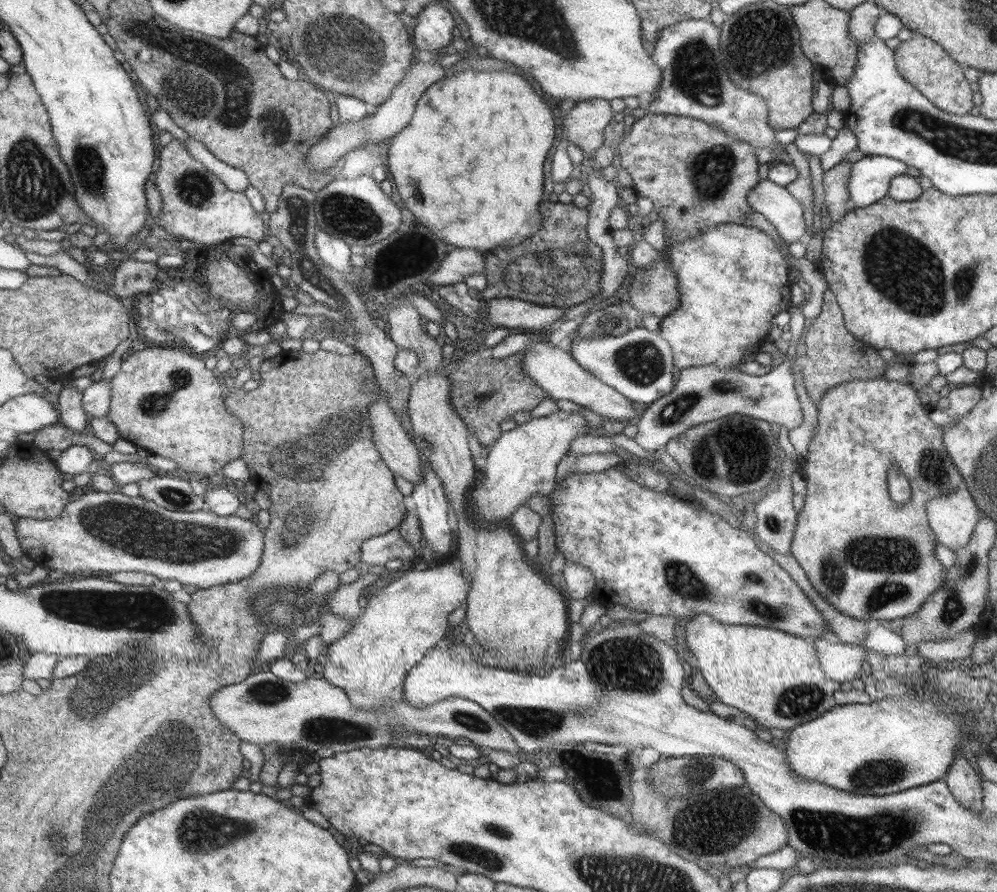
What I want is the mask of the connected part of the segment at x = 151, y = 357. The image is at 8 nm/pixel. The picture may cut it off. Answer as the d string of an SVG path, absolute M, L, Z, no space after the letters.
M173 344L172 346L151 348L141 346L139 350L135 350L134 353L129 355L121 362L120 371L110 379L110 383L113 387L113 398L108 415L118 426L122 438L131 442L131 444L134 444L137 448L144 448L148 453L158 454L159 456L163 456L163 458L173 460L173 462L177 463L178 472L201 472L202 474L205 474L205 476L209 476L215 472L221 472L221 468L226 462L235 460L235 458L240 458L240 454L242 453L242 426L232 414L228 413L227 407L223 408L221 390L219 390L219 384L217 384L215 376L213 376L209 370L205 370L203 362L197 360L197 355L193 358L193 356L189 356L185 350L187 349L181 348L181 346L177 346L176 344Z

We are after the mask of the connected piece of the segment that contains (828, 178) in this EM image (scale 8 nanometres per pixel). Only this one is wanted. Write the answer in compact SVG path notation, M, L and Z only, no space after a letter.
M842 161L823 172L822 186L825 193L823 205L827 206L830 222L836 223L850 209L848 176L852 170L851 162Z

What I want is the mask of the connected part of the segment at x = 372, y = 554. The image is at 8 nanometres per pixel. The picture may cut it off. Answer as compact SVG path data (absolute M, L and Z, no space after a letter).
M393 529L386 534L360 542L360 561L367 566L385 565L391 560L414 560L412 548Z

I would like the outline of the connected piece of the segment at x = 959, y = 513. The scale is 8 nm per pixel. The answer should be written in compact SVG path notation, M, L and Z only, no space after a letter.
M957 487L953 494L937 495L928 504L929 527L937 536L936 542L952 551L968 544L980 516L966 487Z

